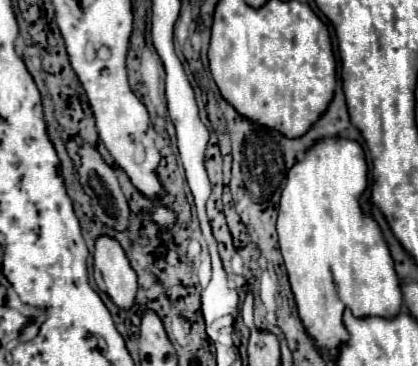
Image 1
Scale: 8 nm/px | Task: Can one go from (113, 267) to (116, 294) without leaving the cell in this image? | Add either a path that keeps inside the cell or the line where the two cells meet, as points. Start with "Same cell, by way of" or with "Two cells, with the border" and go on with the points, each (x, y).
Same cell, by way of (114, 281)

